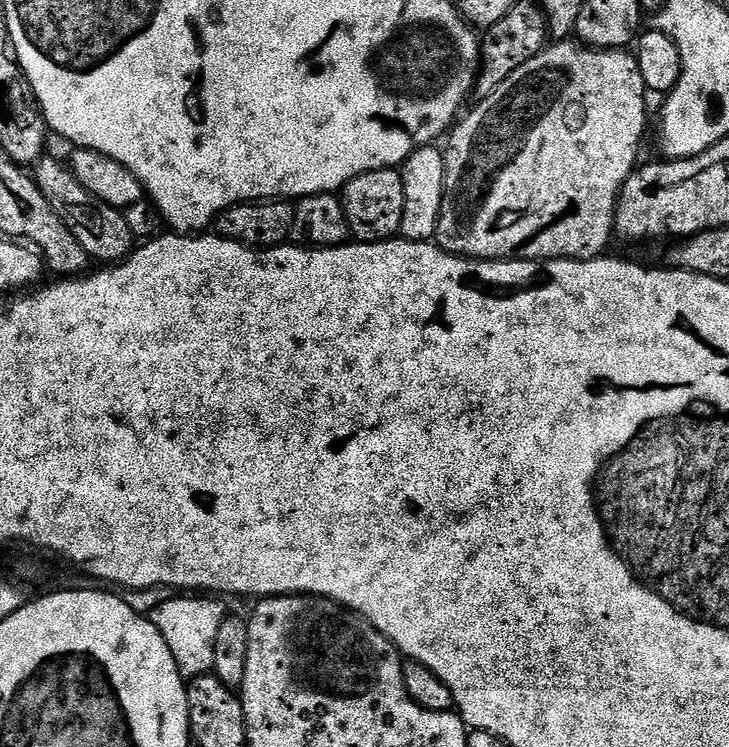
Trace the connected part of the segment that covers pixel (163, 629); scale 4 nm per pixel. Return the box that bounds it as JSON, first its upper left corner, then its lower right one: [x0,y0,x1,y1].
[150,594,226,676]

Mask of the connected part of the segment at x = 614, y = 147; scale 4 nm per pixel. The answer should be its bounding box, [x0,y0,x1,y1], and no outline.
[435,39,648,260]

